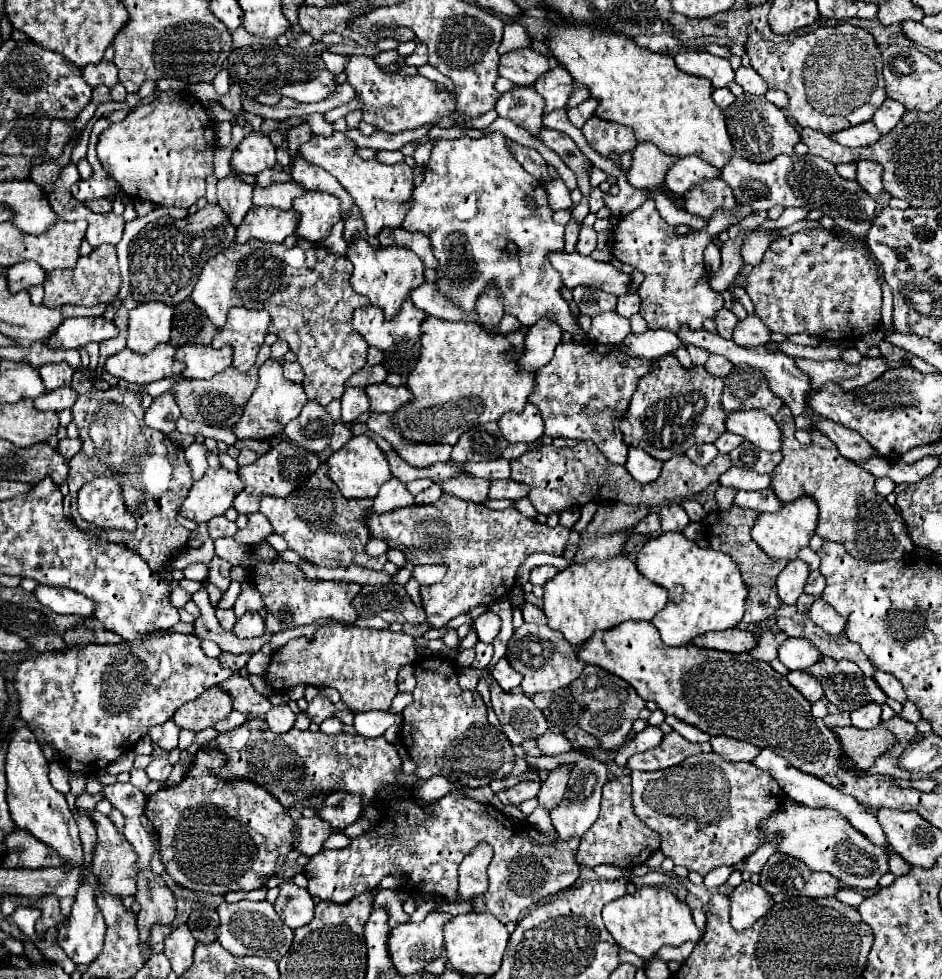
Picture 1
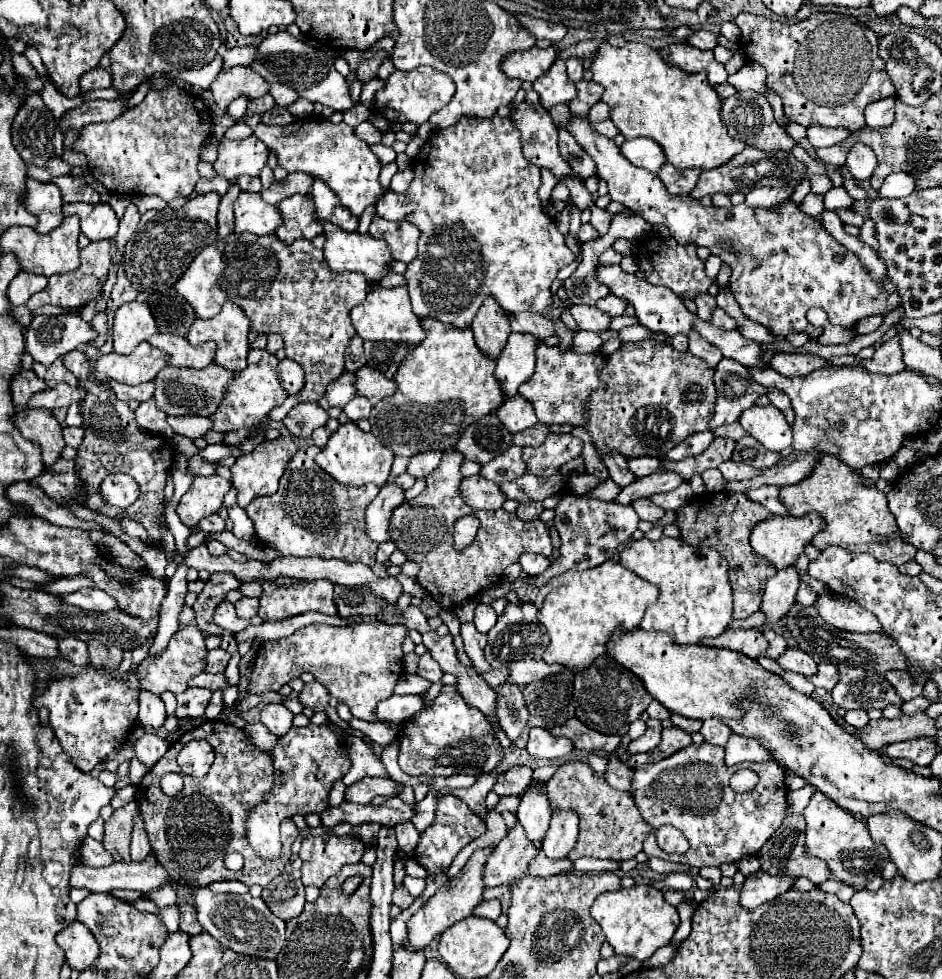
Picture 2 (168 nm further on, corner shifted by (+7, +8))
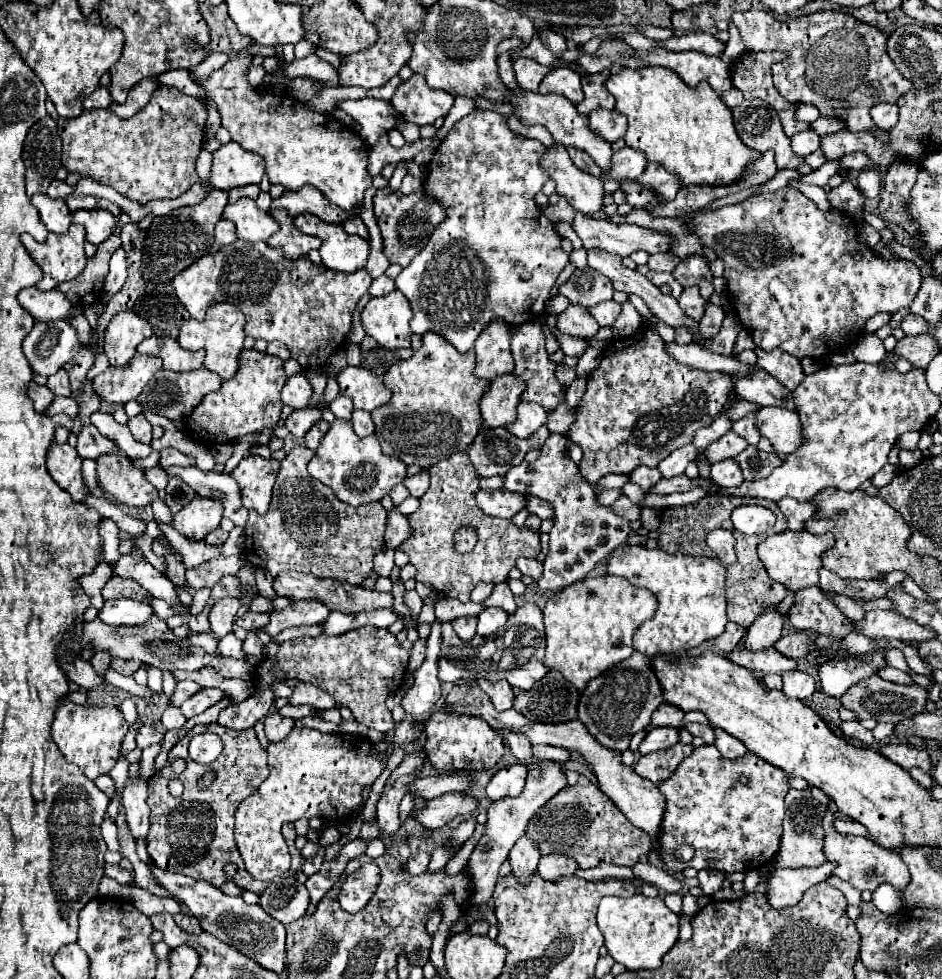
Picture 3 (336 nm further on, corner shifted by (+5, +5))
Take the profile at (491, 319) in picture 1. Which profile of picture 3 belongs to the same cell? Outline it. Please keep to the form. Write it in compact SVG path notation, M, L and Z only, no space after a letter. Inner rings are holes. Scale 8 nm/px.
M492 321L482 337L476 341L476 369L474 375L480 379L494 381L500 375L514 371L514 359L510 357L510 325L502 321Z

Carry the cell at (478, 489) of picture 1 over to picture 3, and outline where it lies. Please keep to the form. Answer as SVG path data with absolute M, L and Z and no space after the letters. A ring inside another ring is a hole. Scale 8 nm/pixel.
M480 489L476 493L476 501L486 515L502 517L502 519L512 519L518 511L526 507L526 497L522 497L520 493L510 493L506 489L496 489L496 491Z

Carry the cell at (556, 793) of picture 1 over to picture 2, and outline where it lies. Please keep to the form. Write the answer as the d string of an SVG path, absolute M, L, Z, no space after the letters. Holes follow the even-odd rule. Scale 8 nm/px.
M532 786L522 794L520 806L518 806L518 820L526 830L526 836L536 842L542 840L546 830L548 830L548 822L552 816L552 808L550 808L550 800L544 788L540 786Z

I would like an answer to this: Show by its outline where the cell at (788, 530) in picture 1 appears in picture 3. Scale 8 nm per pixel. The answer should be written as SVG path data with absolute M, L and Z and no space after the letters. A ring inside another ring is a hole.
M784 531L784 533L776 533L776 535L766 537L766 541L762 541L758 545L758 557L774 581L786 585L788 591L796 593L804 587L818 583L818 571L822 567L820 555L832 547L834 547L834 537L830 537L830 535L814 537L808 531L798 531L798 533Z

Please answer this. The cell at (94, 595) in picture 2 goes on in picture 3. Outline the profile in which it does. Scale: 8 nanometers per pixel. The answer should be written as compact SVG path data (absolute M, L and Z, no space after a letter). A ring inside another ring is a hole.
M110 599L104 601L104 609L98 617L112 627L140 627L152 619L154 611L148 603L134 599Z

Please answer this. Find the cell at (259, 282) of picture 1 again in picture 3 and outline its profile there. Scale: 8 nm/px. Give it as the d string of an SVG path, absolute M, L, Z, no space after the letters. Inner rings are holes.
M236 241L234 245L222 247L216 255L206 255L198 259L194 265L190 265L190 269L178 273L178 277L172 279L176 297L192 315L192 319L202 321L206 309L220 301L236 305L246 315L246 335L254 339L264 339L268 343L282 341L290 349L292 359L296 359L304 369L322 367L334 351L342 349L352 329L352 311L358 305L360 297L368 291L370 283L372 277L366 269L358 269L354 273L338 273L326 267L316 267L308 257L302 257L298 261L286 261L286 257L278 253L278 249L270 249L264 241Z

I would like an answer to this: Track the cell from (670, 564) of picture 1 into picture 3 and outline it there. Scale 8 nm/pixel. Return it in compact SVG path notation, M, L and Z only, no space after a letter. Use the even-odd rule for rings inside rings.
M620 545L612 551L606 571L608 575L628 579L636 587L648 589L658 599L654 617L640 625L638 633L634 635L634 649L638 653L646 657L678 655L724 633L728 617L724 595L724 563L720 559L666 553L638 545Z

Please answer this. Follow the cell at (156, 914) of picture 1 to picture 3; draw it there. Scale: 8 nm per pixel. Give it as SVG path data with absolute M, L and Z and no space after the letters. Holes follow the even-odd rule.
M140 763L130 765L128 781L122 791L122 805L134 837L146 837L150 827L150 809L146 803L146 779L140 777Z

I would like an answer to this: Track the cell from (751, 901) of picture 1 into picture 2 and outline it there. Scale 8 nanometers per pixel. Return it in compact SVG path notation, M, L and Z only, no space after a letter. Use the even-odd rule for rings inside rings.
M758 870L750 876L746 876L744 886L740 890L740 906L746 910L758 908L760 904L786 892L792 884L794 884L792 878L774 878L770 874L764 874L762 870Z

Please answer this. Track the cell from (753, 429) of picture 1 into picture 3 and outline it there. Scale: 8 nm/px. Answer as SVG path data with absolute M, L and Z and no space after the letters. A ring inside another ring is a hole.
M762 407L756 425L764 437L770 439L776 453L790 455L802 445L802 425L796 411L780 407Z

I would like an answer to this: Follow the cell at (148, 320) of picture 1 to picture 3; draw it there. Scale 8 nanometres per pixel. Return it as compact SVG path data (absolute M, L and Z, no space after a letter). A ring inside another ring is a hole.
M134 311L114 315L104 331L104 353L108 357L108 363L114 367L126 365L134 357L138 343L142 343L150 335L150 323L138 319Z

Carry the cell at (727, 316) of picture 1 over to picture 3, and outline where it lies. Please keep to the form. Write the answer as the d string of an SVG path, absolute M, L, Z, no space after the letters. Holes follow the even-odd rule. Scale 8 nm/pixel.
M686 287L678 299L680 309L694 321L698 321L698 317L702 317L702 307L706 307L706 301L702 301L698 287Z

